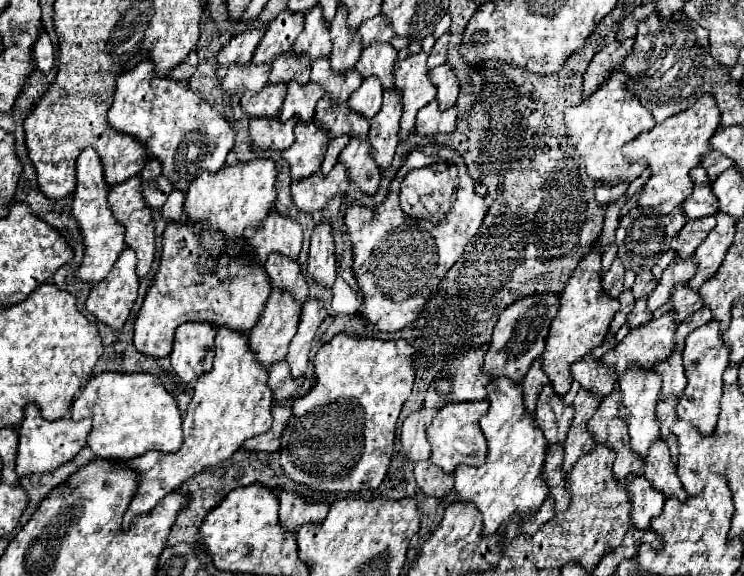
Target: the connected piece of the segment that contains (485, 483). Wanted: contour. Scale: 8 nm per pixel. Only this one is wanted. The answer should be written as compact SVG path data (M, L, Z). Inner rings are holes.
M497 379L487 385L489 413L481 417L481 429L487 439L487 459L481 467L459 465L455 477L455 501L473 503L483 515L483 535L495 535L505 521L521 517L523 521L533 517L547 497L547 485L541 477L545 461L547 441L533 423L533 417L525 411L521 385L507 379Z

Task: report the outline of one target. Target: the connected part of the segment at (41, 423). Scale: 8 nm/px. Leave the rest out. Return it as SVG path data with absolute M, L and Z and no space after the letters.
M37 405L25 407L25 419L19 425L19 451L17 451L17 475L31 475L31 473L45 473L61 467L63 463L71 461L81 447L85 445L85 439L91 431L91 421L71 421L71 419L59 419L59 421L45 421L37 409Z

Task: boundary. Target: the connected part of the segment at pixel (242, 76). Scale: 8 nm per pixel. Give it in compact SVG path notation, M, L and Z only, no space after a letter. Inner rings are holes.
M233 65L227 75L221 79L221 89L223 93L229 95L239 95L241 93L259 93L267 85L267 75L269 75L269 65L247 65L247 67L237 67Z

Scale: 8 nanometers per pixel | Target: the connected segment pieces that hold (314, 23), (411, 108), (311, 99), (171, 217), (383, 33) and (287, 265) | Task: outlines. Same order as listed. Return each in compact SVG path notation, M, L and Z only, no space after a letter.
M315 5L307 17L305 17L305 29L303 33L297 37L295 45L293 45L293 55L301 57L307 55L309 61L317 61L321 57L327 57L331 49L331 39L329 39L329 27L325 27L323 23L323 15L321 15L321 7Z
M427 53L409 55L403 61L397 61L393 67L395 87L401 93L403 117L401 117L401 133L399 143L405 143L415 133L415 115L421 107L435 99L433 83L427 77Z
M293 81L293 85L287 87L287 95L285 95L285 103L281 107L279 119L287 121L291 117L297 117L301 123L311 123L313 121L313 113L315 113L315 103L323 97L321 87L307 83L307 85L297 85Z
M173 191L173 193L169 195L169 199L165 201L165 205L161 207L163 219L169 221L169 223L183 223L183 221L185 221L183 201L185 201L185 195L183 195L181 191Z
M377 15L361 23L359 35L361 35L361 45L373 45L373 43L389 43L395 33L389 27L389 23L381 15Z
M271 253L269 259L265 261L265 271L271 279L271 289L279 289L279 291L287 291L297 303L305 303L307 299L307 281L301 275L299 263L279 255L279 253Z

